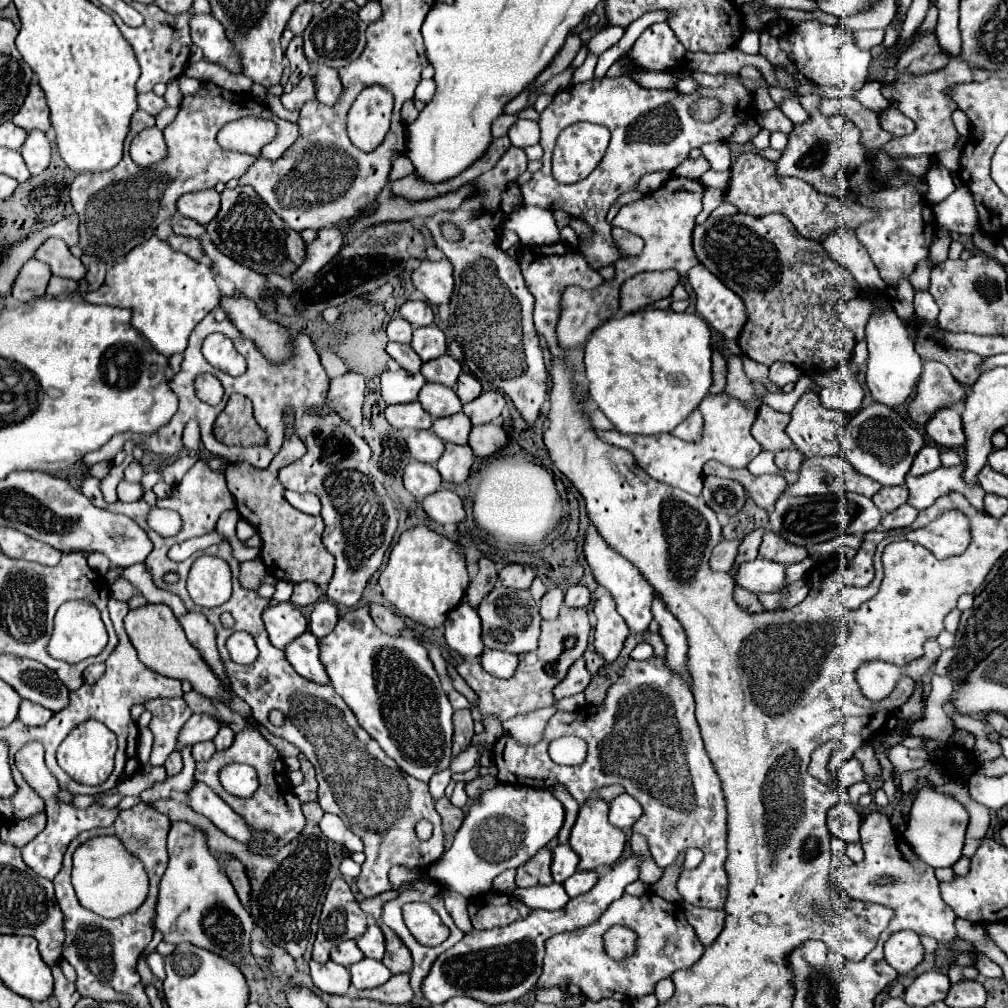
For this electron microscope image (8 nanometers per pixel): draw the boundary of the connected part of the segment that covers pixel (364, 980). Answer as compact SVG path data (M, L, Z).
M363 958L361 962L355 962L353 966L349 966L349 972L351 972L351 984L357 990L377 988L391 978L391 972L385 968L385 964L371 958Z

